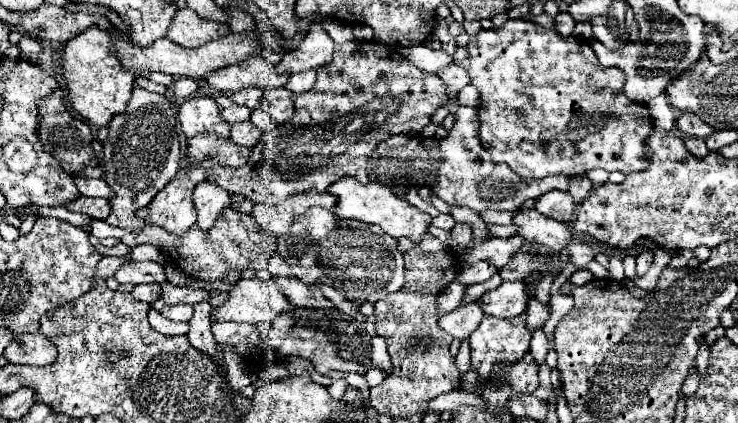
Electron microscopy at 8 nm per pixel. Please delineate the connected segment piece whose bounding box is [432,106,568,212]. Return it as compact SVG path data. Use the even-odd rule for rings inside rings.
M458 106L456 112L456 124L450 130L450 136L444 140L438 140L438 150L444 154L442 160L434 162L436 182L432 190L448 202L450 206L464 206L474 212L484 210L518 210L526 200L538 198L544 192L550 190L562 190L568 192L568 178L566 176L546 176L540 180L524 180L516 176L510 166L496 166L486 154L486 150L480 144L478 138L478 112L470 106Z

